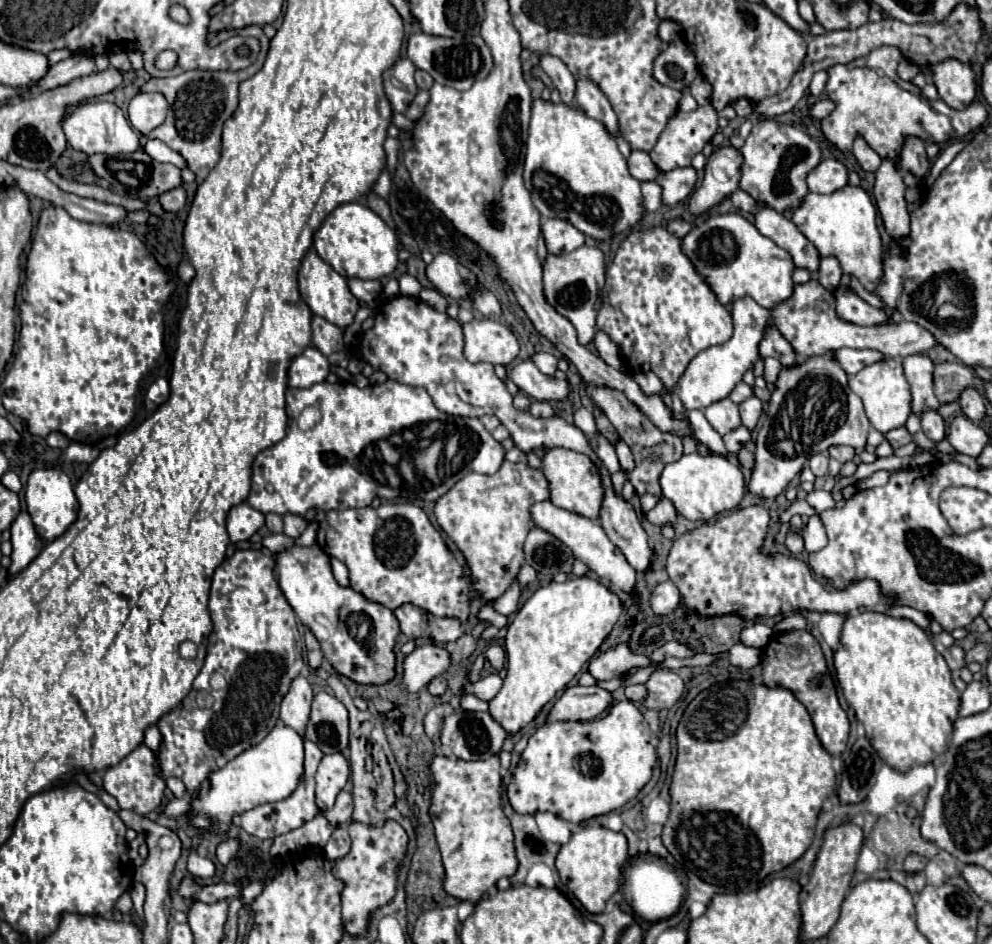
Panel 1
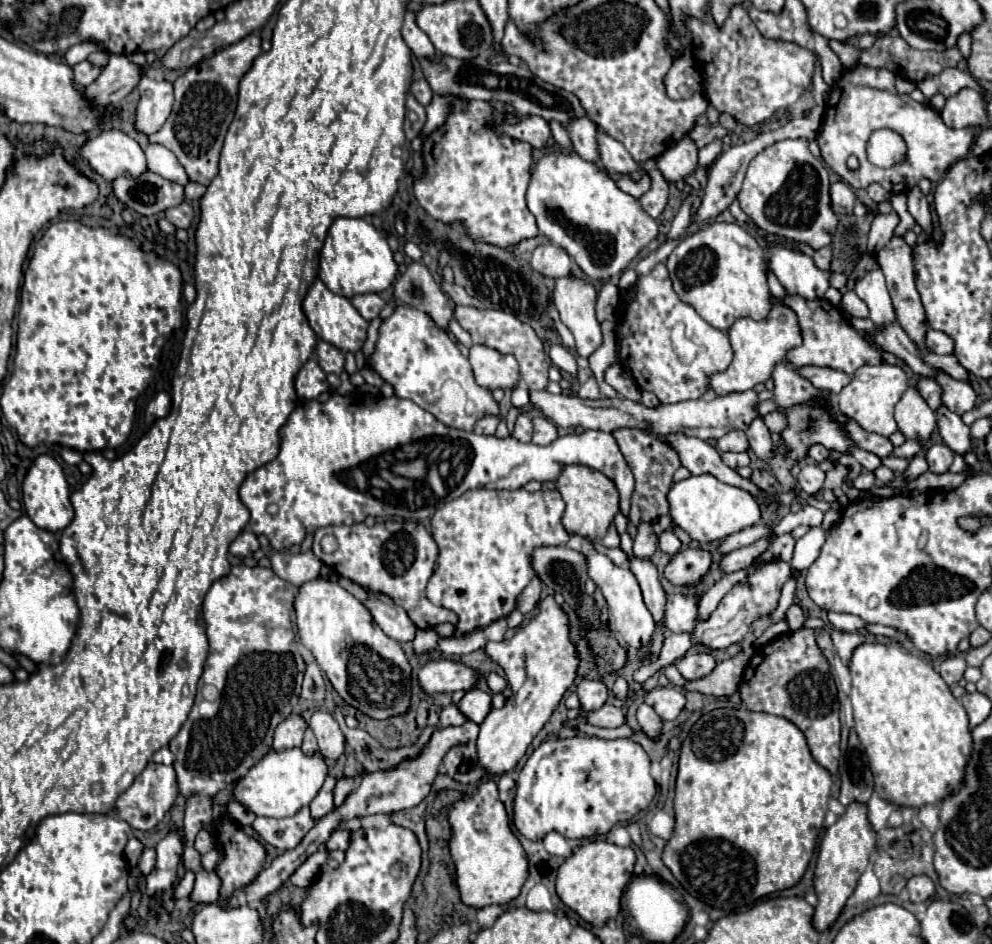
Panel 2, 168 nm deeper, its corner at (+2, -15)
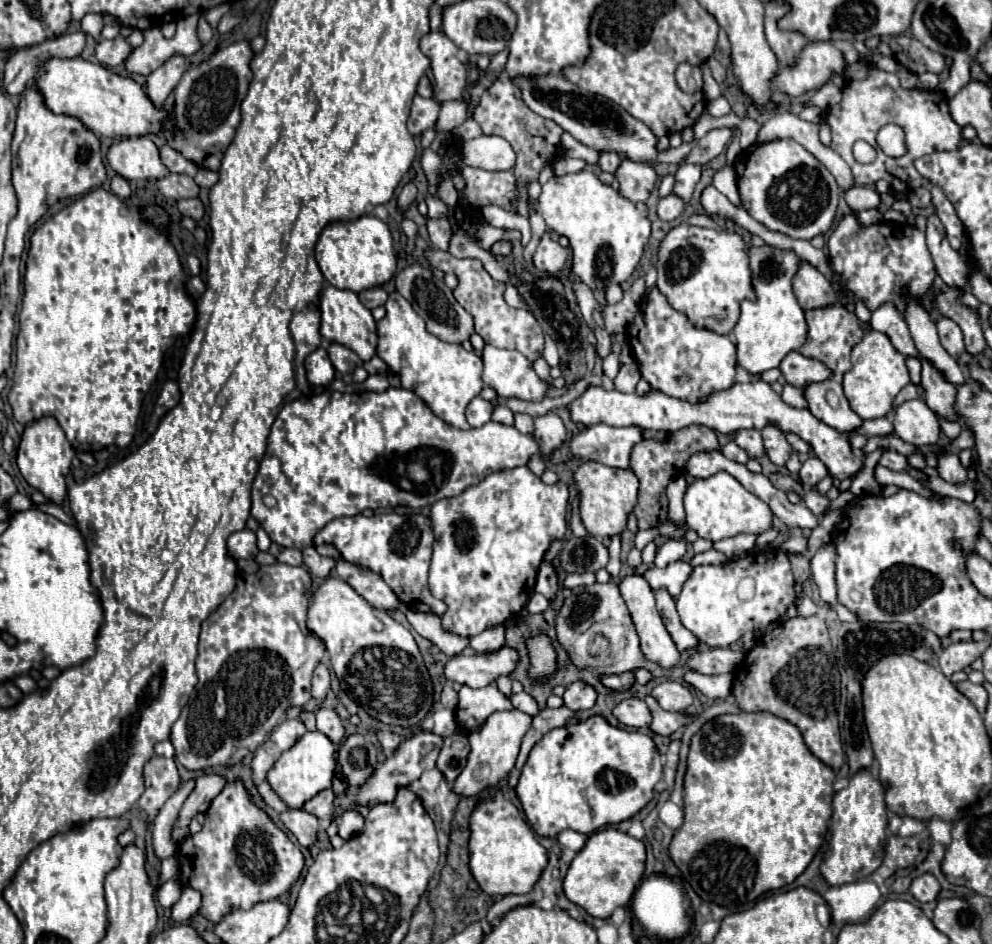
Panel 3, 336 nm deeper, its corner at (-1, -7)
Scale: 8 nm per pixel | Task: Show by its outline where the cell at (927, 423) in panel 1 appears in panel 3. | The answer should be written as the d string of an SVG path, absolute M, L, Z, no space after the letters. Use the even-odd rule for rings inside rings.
M944 452L938 458L938 472L940 472L940 478L944 478L950 484L966 484L968 482L968 472L960 464L956 454L946 454Z

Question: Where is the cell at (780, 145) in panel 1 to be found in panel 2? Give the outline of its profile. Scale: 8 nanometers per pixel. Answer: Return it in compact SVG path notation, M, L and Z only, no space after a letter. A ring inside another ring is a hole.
M781 140L763 148L749 164L739 192L741 210L763 230L805 242L819 250L831 242L837 216L829 206L829 172L823 160L807 150L807 140Z

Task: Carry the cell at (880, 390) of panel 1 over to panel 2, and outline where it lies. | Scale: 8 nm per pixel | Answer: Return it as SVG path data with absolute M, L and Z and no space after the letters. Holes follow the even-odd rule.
M891 364L863 366L853 374L851 384L839 392L839 410L847 418L855 420L867 432L891 436L893 432L899 430L893 418L893 410L895 404L901 400L903 392L907 390L907 384L909 384L909 376L903 372L901 366L891 366Z

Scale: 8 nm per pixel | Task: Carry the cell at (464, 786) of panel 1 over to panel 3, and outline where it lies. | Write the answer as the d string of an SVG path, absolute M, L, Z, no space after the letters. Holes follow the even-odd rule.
M496 794L492 800L484 800L474 808L470 830L470 870L480 888L490 896L532 892L548 864L548 852L538 844L532 828L524 822L518 808L502 794Z

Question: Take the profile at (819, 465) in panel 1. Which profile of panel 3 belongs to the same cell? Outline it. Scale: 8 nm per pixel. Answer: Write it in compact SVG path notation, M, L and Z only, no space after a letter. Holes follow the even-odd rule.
M810 456L804 464L802 464L802 470L800 470L800 482L804 488L814 488L822 478L826 478L828 472L826 472L826 466L816 458L816 456Z

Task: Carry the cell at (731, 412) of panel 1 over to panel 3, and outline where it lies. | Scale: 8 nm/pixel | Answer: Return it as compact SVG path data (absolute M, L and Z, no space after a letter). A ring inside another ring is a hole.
M740 430L736 434L736 440L734 440L740 448L746 450L746 454L750 458L760 458L764 454L764 444L762 444L762 436L758 430Z

